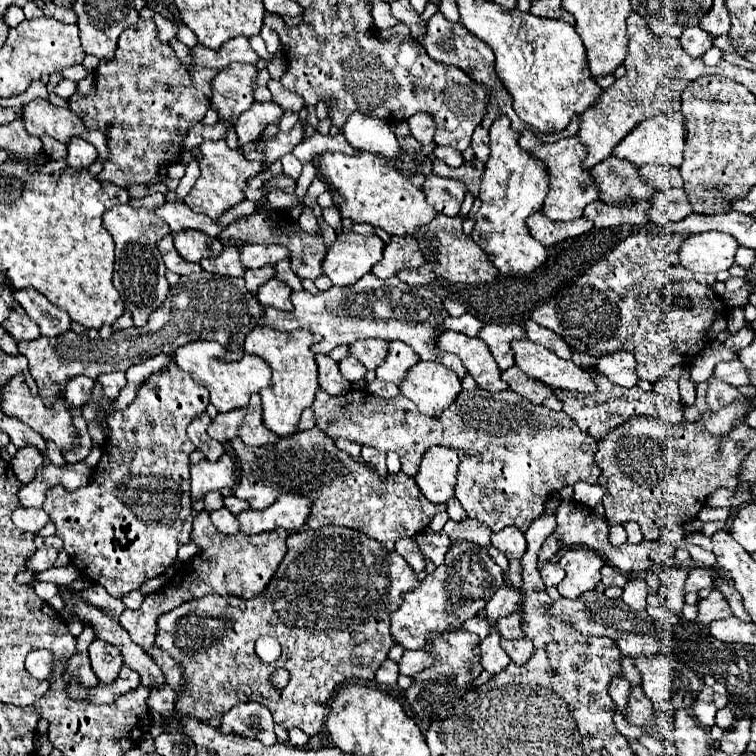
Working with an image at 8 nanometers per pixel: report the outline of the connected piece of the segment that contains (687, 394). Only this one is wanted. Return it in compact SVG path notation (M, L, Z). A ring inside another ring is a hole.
M681 379L678 382L681 402L686 406L691 406L696 400L696 388L690 380Z

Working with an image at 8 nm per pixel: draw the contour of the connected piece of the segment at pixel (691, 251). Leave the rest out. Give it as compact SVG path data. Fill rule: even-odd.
M707 231L689 235L679 251L679 257L692 273L719 273L733 265L739 243L729 233Z

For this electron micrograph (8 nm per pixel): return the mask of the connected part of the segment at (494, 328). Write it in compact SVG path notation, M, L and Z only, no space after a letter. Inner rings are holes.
M489 323L479 331L479 337L489 345L497 365L505 371L515 363L511 343L517 339L527 339L527 333L521 325L515 325L515 323L509 323L509 325Z

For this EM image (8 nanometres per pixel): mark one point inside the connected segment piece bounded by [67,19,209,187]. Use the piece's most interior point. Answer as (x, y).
(144, 102)

